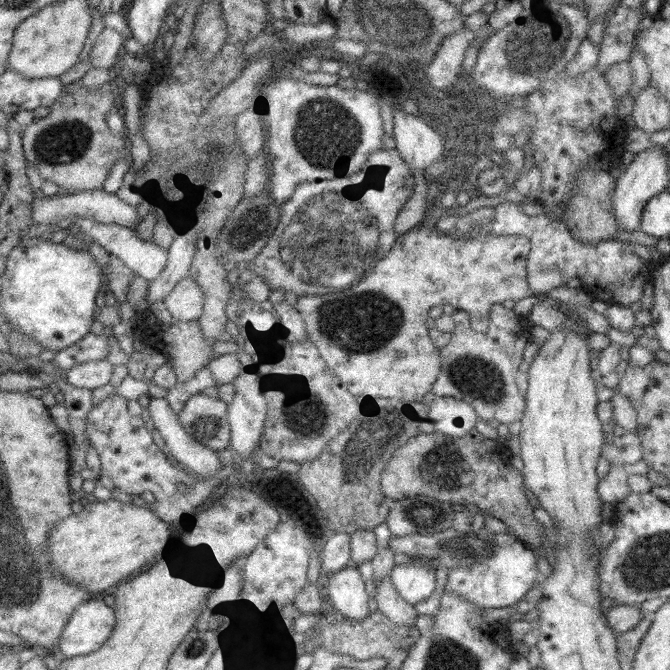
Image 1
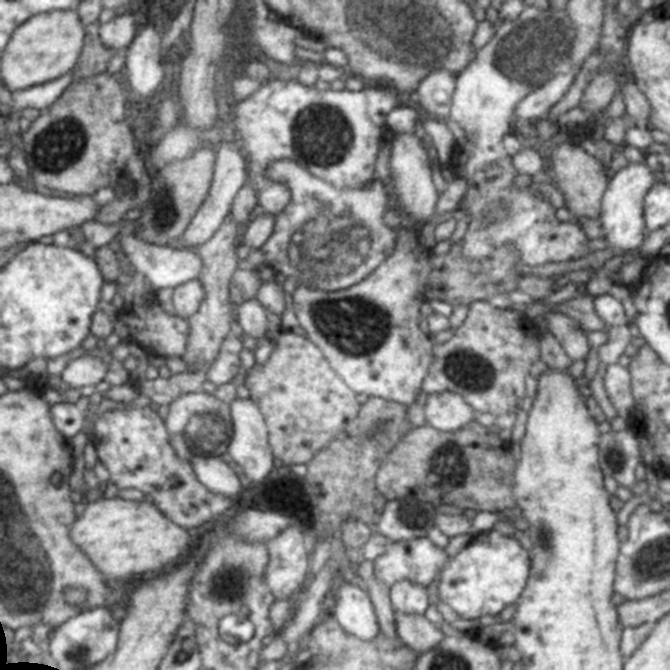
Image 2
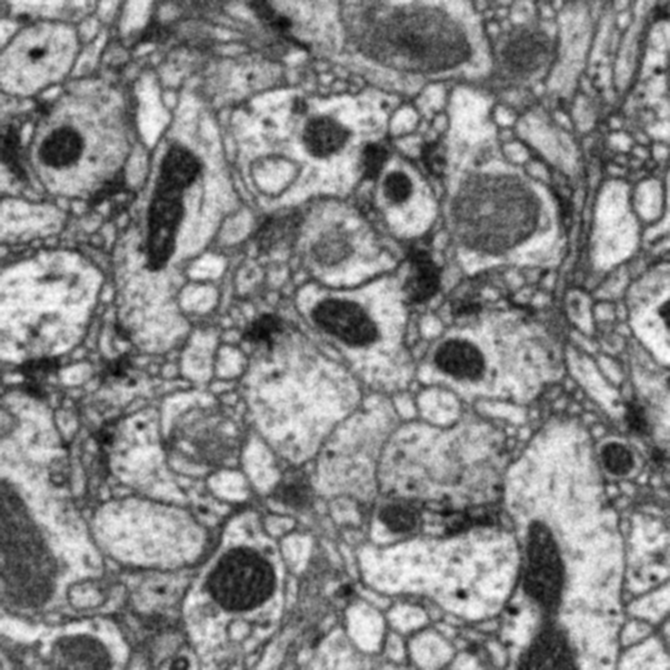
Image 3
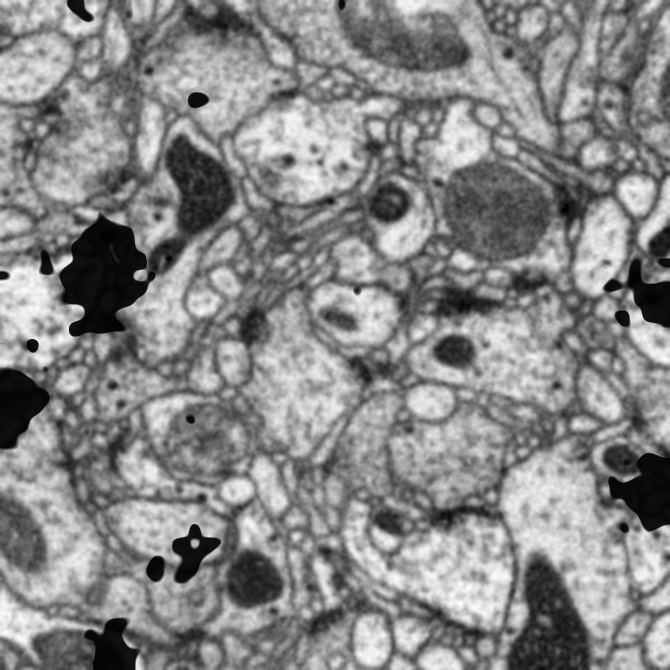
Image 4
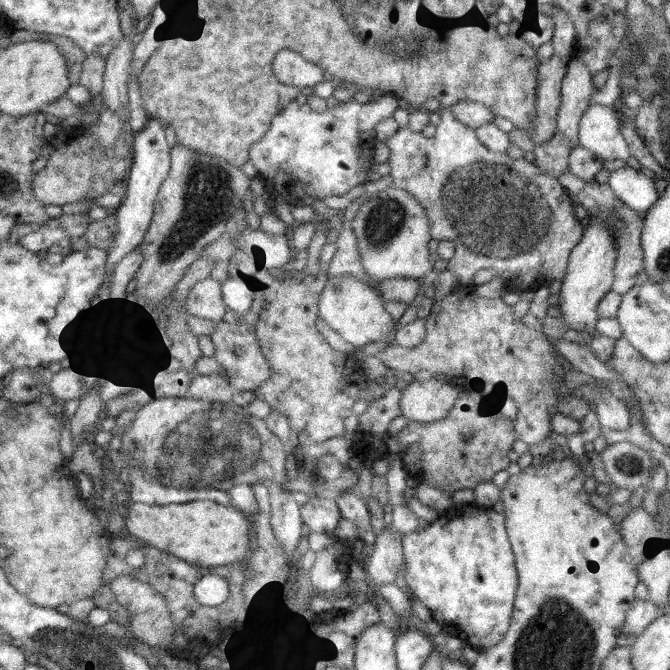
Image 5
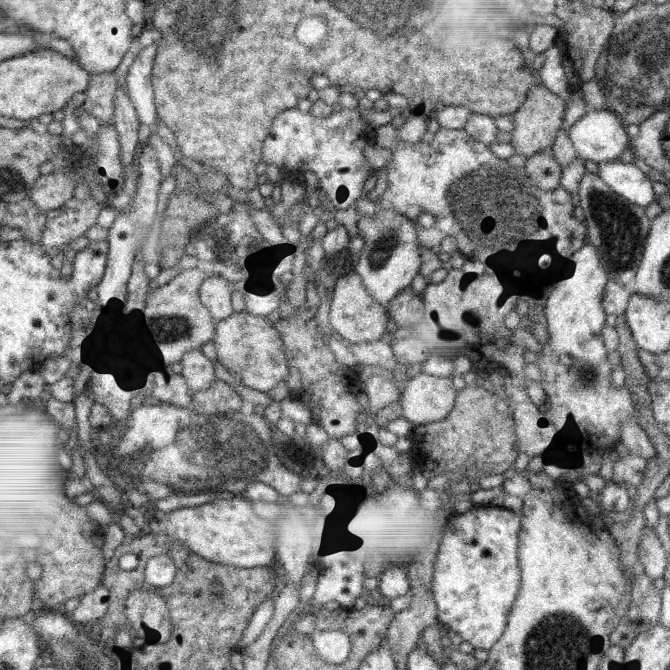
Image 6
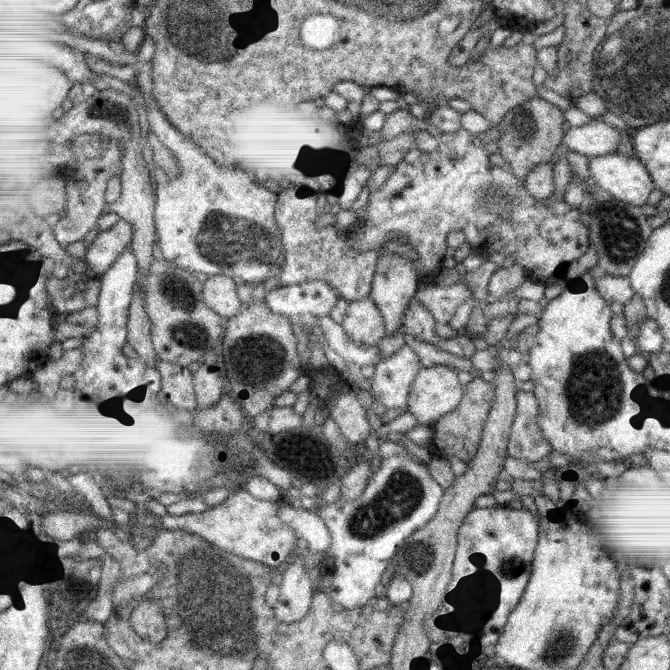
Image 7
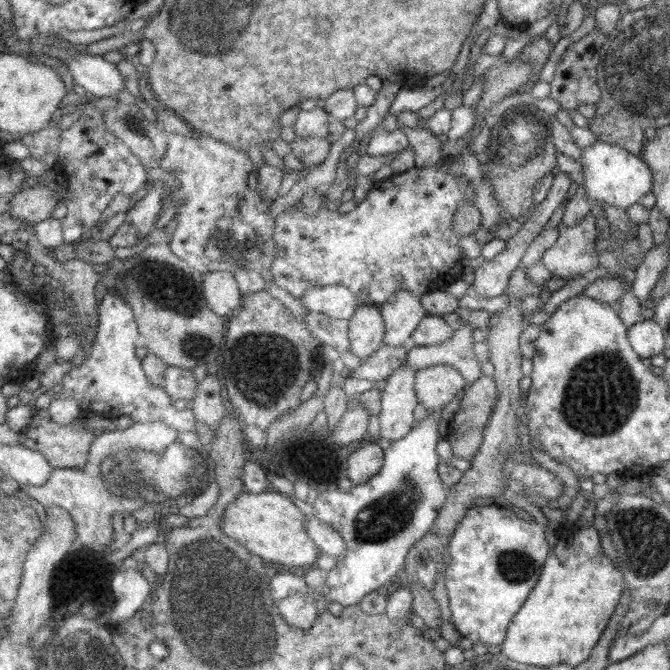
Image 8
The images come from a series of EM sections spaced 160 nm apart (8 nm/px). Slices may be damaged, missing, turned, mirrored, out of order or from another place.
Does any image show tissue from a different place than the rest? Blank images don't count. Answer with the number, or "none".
none

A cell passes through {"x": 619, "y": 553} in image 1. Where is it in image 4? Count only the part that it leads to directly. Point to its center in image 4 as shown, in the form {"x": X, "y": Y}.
{"x": 654, "y": 549}

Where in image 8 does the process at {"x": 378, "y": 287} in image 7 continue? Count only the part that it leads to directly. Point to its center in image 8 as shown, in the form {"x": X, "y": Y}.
{"x": 402, "y": 311}

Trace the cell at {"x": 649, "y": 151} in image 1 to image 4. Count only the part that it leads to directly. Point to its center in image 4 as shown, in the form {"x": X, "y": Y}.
{"x": 601, "y": 251}

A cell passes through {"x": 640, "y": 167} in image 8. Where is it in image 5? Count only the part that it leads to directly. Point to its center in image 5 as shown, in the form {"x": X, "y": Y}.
{"x": 637, "y": 190}

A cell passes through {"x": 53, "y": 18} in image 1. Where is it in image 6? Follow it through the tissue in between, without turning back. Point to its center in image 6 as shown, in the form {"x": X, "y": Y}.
{"x": 40, "y": 81}

